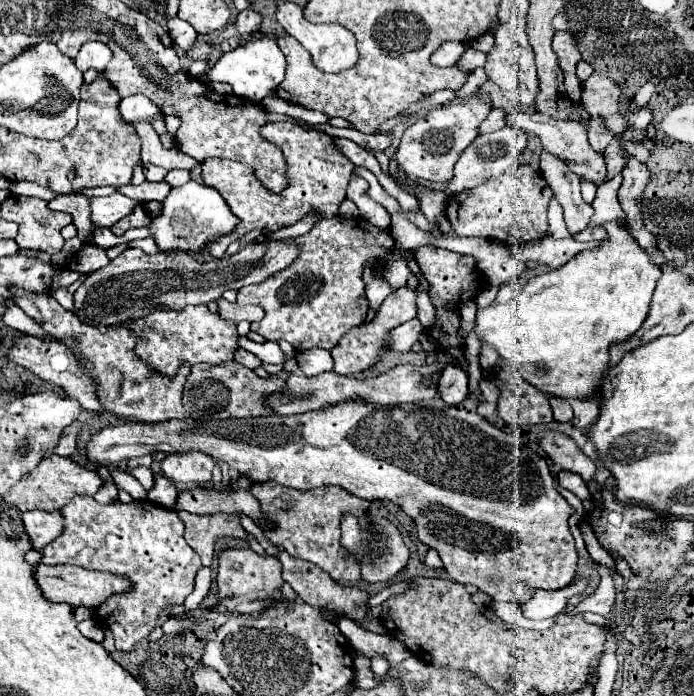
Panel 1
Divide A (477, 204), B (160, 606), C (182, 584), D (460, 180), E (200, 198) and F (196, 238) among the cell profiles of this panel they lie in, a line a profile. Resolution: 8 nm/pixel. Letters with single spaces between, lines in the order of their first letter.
A
B C
D
E F

